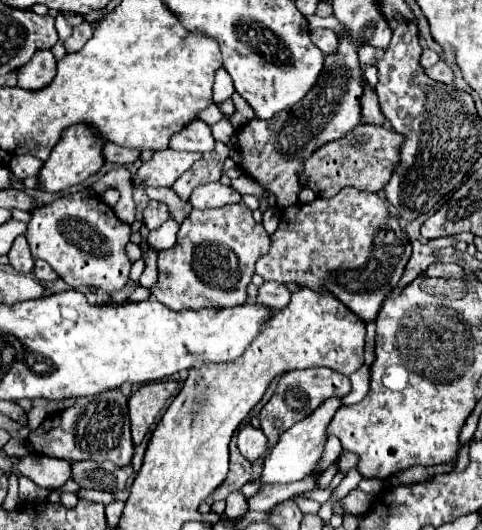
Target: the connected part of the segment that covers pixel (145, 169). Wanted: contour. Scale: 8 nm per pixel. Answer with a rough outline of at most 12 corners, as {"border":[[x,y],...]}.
{"border":[[156,152],[134,186],[172,186],[200,154]]}

